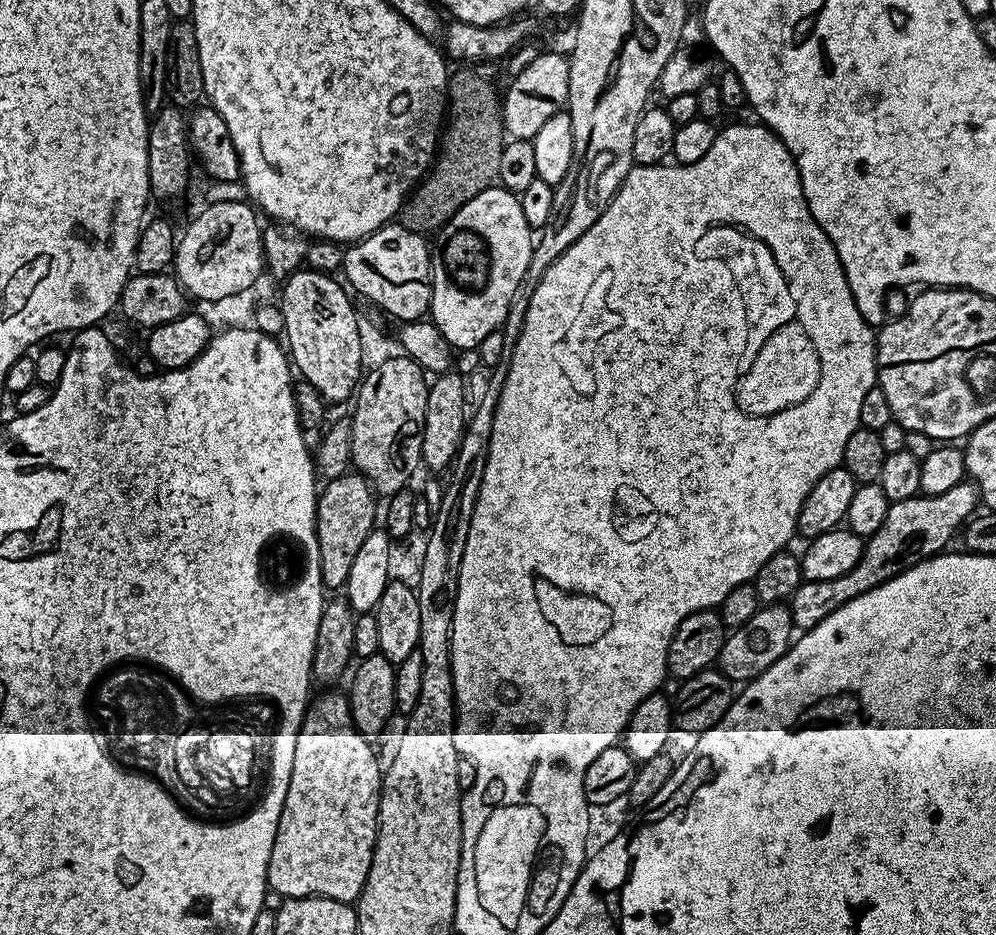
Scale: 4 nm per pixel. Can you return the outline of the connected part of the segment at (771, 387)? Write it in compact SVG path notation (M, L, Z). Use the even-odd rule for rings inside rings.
M790 320L789 323L788 321L781 323L778 330L763 343L762 349L751 363L750 370L741 375L736 388L736 404L748 416L772 416L792 405L797 405L798 402L805 401L813 393L820 378L821 362L817 350L814 349L813 340L802 330L800 324Z

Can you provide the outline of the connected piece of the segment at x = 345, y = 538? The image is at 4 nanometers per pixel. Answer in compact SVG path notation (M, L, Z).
M345 474L334 478L333 480L327 481L319 489L316 497L316 537L318 538L318 558L320 559L320 573L322 574L322 582L324 583L325 589L332 590L332 588L343 589L347 585L348 579L350 578L350 566L354 563L354 558L358 555L358 550L362 547L362 542L366 542L368 535L373 532L374 525L372 524L378 520L378 512L376 516L376 503L378 503L377 497L374 495L374 489L363 476L359 474Z

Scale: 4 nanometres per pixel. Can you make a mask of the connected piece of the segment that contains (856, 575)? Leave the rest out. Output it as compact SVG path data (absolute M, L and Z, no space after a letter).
M971 482L950 486L950 490L937 496L921 494L902 502L889 503L886 519L882 526L878 526L878 530L874 530L872 536L865 539L864 553L862 558L858 558L858 566L854 566L854 570L846 570L842 578L826 578L826 582L804 580L801 583L790 601L793 625L800 630L818 626L822 618L834 614L834 610L846 606L846 602L882 586L887 580L894 579L918 562L943 553L951 545L948 543L951 542L952 535L955 532L957 535L972 519L977 511L976 504L978 508L976 485Z

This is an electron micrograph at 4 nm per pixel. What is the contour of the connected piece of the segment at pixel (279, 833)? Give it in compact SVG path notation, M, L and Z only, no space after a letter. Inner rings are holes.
M324 690L320 697L313 699L304 713L304 721L298 734L298 742L294 746L294 770L290 774L290 786L286 790L286 802L282 802L282 814L278 818L278 830L274 834L274 846L270 850L268 863L268 887L278 890L285 898L297 896L325 896L343 904L352 904L360 899L366 878L370 874L370 862L376 845L376 828L380 824L380 786L382 783L382 764L376 761L376 752L371 748L369 737L363 736L352 725L352 708L348 704L347 695L342 691Z

